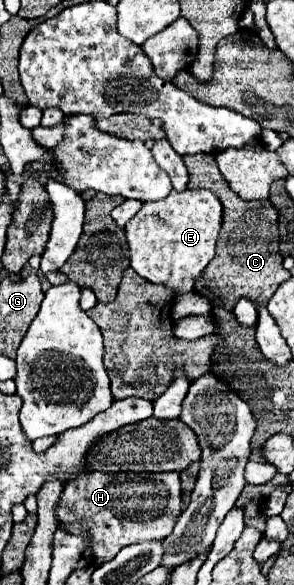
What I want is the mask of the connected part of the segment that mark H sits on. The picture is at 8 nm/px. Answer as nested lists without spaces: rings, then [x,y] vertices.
[[[90,471],[66,483],[56,507],[58,527],[88,537],[88,547],[98,563],[110,561],[126,545],[166,539],[180,513],[182,491],[178,473]]]

